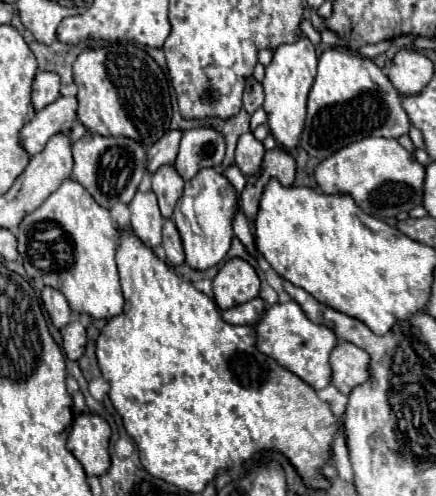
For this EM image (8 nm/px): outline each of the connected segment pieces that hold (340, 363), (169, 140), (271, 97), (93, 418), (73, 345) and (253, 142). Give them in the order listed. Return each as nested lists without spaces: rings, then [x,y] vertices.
[[[340,341],[332,349],[330,365],[332,365],[332,383],[344,395],[348,395],[356,385],[368,379],[368,353],[364,353],[360,347],[348,341]]]
[[[172,129],[172,131],[164,133],[164,137],[160,137],[160,141],[156,141],[148,149],[148,171],[156,171],[160,165],[174,163],[176,155],[178,155],[180,139],[182,139],[180,129]]]
[[[302,35],[294,43],[278,45],[274,51],[272,63],[266,67],[266,75],[262,81],[264,93],[266,93],[264,111],[268,113],[268,125],[270,125],[272,135],[284,149],[292,149],[298,145],[298,139],[300,139],[300,133],[304,127],[304,119],[306,119],[308,91],[316,77],[316,65],[318,65],[316,47],[312,45],[312,41],[306,35]]]
[[[76,413],[68,435],[68,449],[82,463],[86,475],[104,475],[110,467],[110,425],[96,413]]]
[[[70,321],[64,329],[62,329],[62,337],[64,337],[64,351],[66,357],[72,361],[78,361],[84,353],[84,345],[86,345],[86,329],[80,321]]]
[[[250,131],[240,135],[236,145],[236,157],[234,157],[236,167],[244,175],[252,175],[260,167],[260,157],[264,157],[264,145]]]

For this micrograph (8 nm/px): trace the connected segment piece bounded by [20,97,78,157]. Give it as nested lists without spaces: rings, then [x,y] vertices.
[[[60,97],[38,111],[34,119],[26,123],[20,131],[20,145],[26,149],[26,153],[32,157],[44,149],[46,141],[54,133],[70,131],[76,107],[76,97]]]

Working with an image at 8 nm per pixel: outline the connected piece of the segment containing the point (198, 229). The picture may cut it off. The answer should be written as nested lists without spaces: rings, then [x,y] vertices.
[[[202,169],[194,179],[190,179],[184,185],[182,197],[178,199],[174,211],[174,223],[184,241],[186,263],[192,265],[192,269],[214,267],[226,257],[230,241],[234,237],[232,213],[236,211],[236,207],[238,207],[238,197],[234,187],[228,183],[224,175],[216,173],[214,169]]]

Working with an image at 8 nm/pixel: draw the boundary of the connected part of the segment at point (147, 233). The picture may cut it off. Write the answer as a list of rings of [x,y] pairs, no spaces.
[[[138,191],[136,197],[130,201],[128,209],[132,215],[132,229],[142,239],[142,243],[146,243],[148,247],[160,245],[164,217],[160,215],[156,195],[152,191]]]

